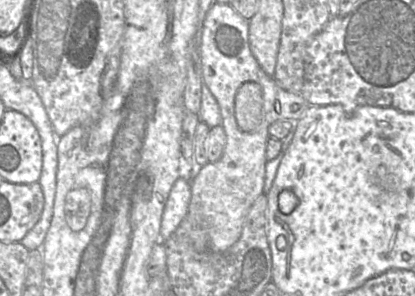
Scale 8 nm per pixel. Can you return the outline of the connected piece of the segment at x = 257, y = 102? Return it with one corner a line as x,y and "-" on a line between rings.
245,82
237,91
235,116
244,132
255,130
263,119
262,88
256,82

